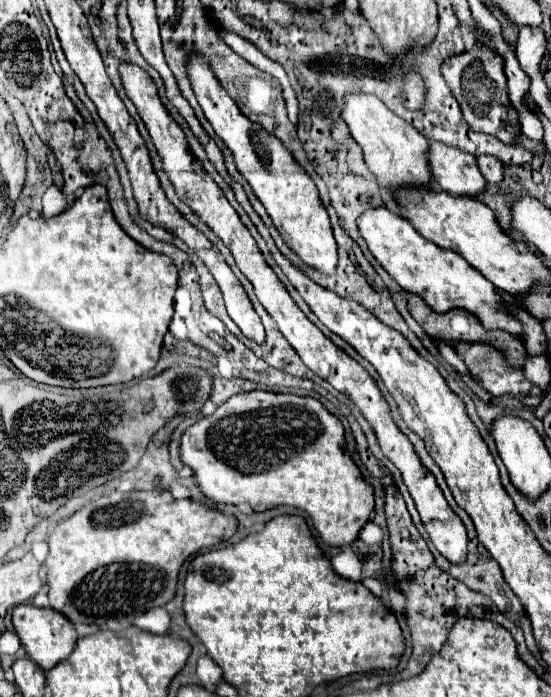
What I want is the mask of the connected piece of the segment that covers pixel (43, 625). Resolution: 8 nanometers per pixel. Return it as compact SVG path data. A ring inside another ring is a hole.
M23 604L13 610L11 620L13 620L15 634L19 636L25 654L45 672L51 670L55 664L59 664L61 660L65 660L75 648L77 632L75 632L73 624L63 614L55 612L53 608L35 608L35 606Z

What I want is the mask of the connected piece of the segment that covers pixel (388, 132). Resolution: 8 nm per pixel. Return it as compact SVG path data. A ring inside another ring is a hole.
M353 92L345 96L341 110L343 120L347 122L351 136L361 146L369 170L377 176L377 182L385 190L393 190L405 184L427 186L429 184L429 166L427 166L427 138L419 134L403 118L395 116L377 96Z

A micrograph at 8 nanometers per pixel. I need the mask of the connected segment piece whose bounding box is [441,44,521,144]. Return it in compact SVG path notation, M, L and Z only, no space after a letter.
M475 44L471 50L465 50L461 56L449 58L441 70L443 70L445 82L449 84L453 96L457 98L457 102L463 110L467 124L475 132L493 134L507 144L515 142L521 128L519 128L517 112L509 102L507 78L503 72L503 60L495 50L491 50L489 46L485 48L481 44Z

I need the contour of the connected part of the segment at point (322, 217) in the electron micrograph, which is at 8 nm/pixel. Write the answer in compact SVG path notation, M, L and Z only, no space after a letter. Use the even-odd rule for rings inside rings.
M193 58L189 64L189 78L193 84L193 92L197 96L199 106L203 108L205 118L213 126L215 134L225 142L225 146L231 150L233 160L241 176L249 182L253 188L253 194L259 198L259 202L265 206L269 218L273 220L275 228L287 242L287 246L309 266L317 272L323 272L323 276L331 276L337 268L337 244L331 232L329 214L323 208L319 200L319 192L313 184L313 180L307 176L307 172L293 160L291 152L265 132L259 124L253 124L249 118L241 114L237 104L229 98L229 94L221 88L219 80L211 72L205 58Z

